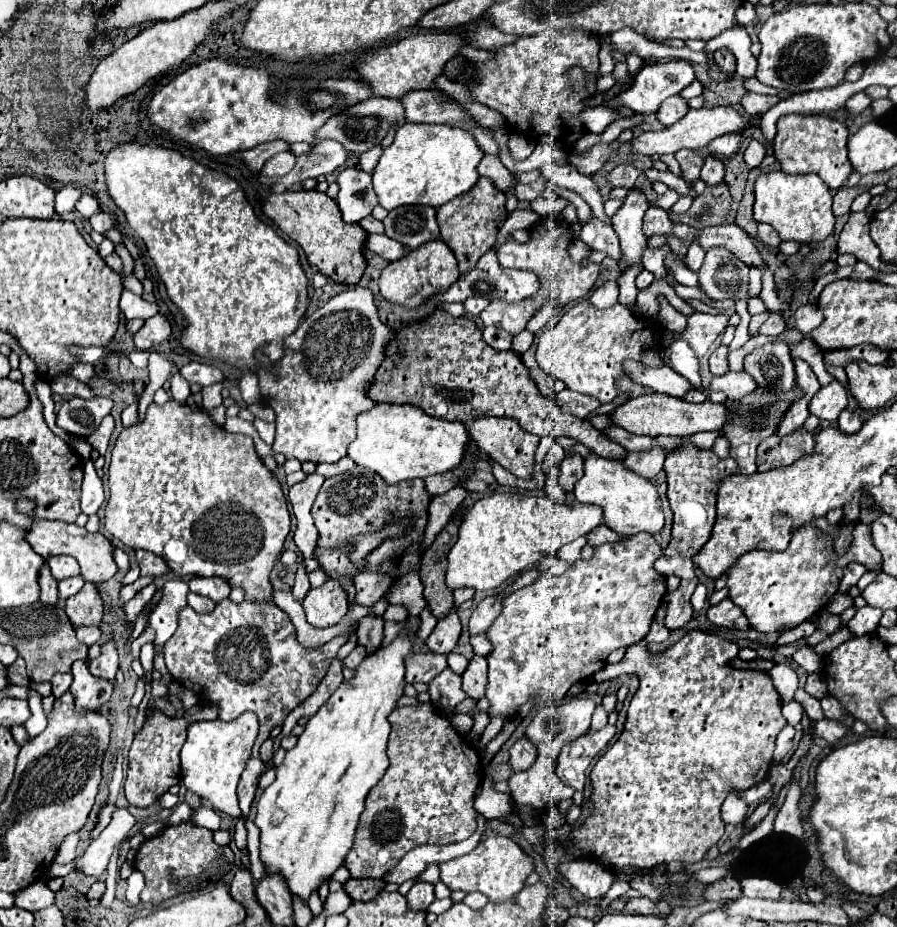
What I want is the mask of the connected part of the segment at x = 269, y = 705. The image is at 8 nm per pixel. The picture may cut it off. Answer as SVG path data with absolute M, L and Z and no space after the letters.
M225 598L215 604L211 614L197 614L189 606L181 610L177 632L165 644L165 664L171 676L183 686L193 688L201 700L217 704L223 722L237 720L243 712L255 712L259 718L259 734L237 786L243 818L249 818L259 776L263 774L259 758L261 744L269 738L269 732L281 726L287 714L317 688L345 642L345 636L335 636L319 648L301 646L289 616L267 602L233 602Z

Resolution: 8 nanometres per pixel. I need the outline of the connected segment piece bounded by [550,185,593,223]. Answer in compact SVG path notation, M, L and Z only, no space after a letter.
M552 185L550 189L556 192L559 196L568 199L573 203L573 205L575 205L579 223L586 222L593 217L588 204L577 193L554 185Z

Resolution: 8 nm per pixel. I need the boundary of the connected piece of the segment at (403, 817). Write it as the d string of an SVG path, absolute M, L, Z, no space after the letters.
M429 704L395 708L389 714L389 722L389 768L367 796L365 810L357 826L355 844L345 858L345 868L351 872L351 878L381 878L415 846L455 844L467 840L477 830L477 812L473 808L473 798L483 778L483 768L479 766L481 760L475 746L469 746L469 742L461 738L457 730Z

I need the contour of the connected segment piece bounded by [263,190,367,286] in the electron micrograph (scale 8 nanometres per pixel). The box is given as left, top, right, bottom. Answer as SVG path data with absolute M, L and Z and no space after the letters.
M317 190L271 194L263 202L263 214L305 250L309 264L321 274L325 274L333 282L347 286L353 286L361 280L365 272L365 258L361 254L361 248L367 232L361 230L359 224L345 224L337 202L327 194L321 194Z

